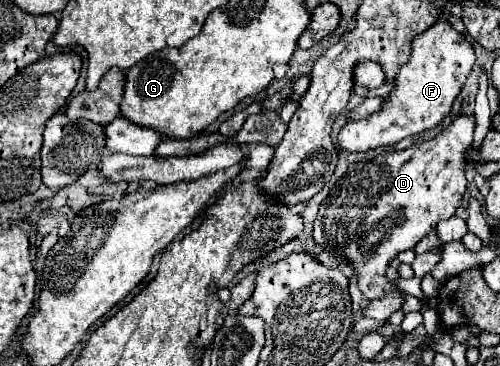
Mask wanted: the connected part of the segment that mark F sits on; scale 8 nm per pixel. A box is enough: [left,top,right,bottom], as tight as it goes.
[339,20,475,152]

